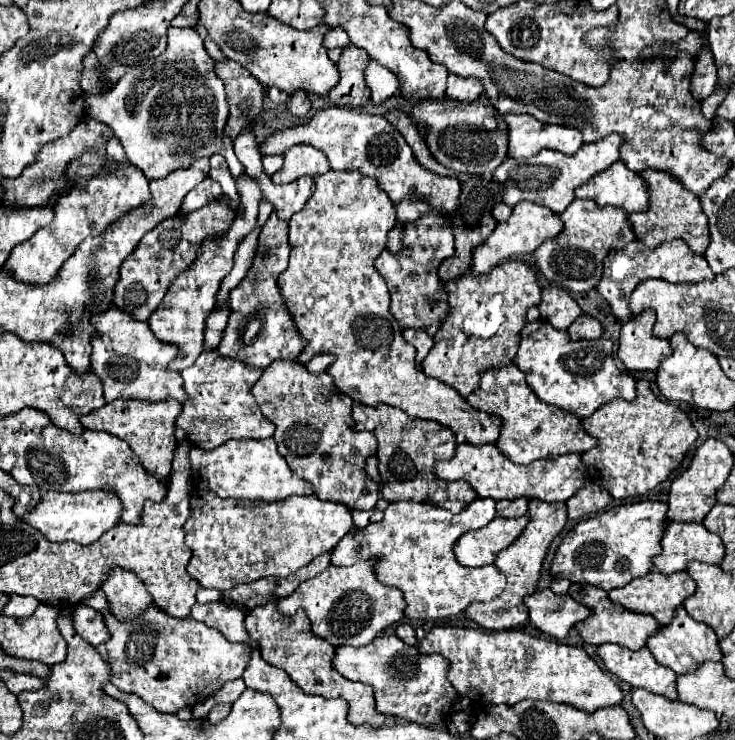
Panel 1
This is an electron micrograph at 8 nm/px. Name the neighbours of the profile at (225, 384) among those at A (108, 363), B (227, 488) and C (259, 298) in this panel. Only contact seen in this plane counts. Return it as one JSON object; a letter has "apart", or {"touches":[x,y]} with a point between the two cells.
{"A":{"touches":[182,387]},"B":{"touches":[229,440]},"C":{"touches":[238,360]}}

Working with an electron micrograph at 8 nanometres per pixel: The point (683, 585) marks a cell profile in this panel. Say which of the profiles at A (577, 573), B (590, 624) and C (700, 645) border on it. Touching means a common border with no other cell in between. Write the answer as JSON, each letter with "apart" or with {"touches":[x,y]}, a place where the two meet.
{"A":{"touches":[630,580]},"B":{"touches":[632,610]},"C":{"touches":[672,617]}}

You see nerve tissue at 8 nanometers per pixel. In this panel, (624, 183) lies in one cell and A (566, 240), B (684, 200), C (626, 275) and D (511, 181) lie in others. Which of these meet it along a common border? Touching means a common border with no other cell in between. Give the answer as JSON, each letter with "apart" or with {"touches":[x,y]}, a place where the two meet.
{"A":{"touches":[603,206]},"B":{"touches":[647,193]},"C":"apart","D":{"touches":[593,177]}}

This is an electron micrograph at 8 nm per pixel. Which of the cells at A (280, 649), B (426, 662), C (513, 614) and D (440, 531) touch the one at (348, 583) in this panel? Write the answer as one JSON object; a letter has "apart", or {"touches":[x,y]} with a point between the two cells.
{"A":{"touches":[308,620]},"B":{"touches":[364,645]},"C":"apart","D":{"touches":[376,578]}}

